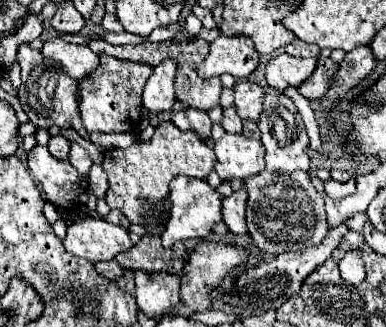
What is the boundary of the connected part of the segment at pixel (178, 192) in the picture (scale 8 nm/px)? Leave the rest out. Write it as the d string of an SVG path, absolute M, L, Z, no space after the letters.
M177 176L171 182L169 198L171 198L171 214L167 220L167 228L161 236L165 248L171 248L177 240L189 240L189 238L201 238L203 240L209 236L213 226L217 222L221 222L221 200L223 198L205 180Z

